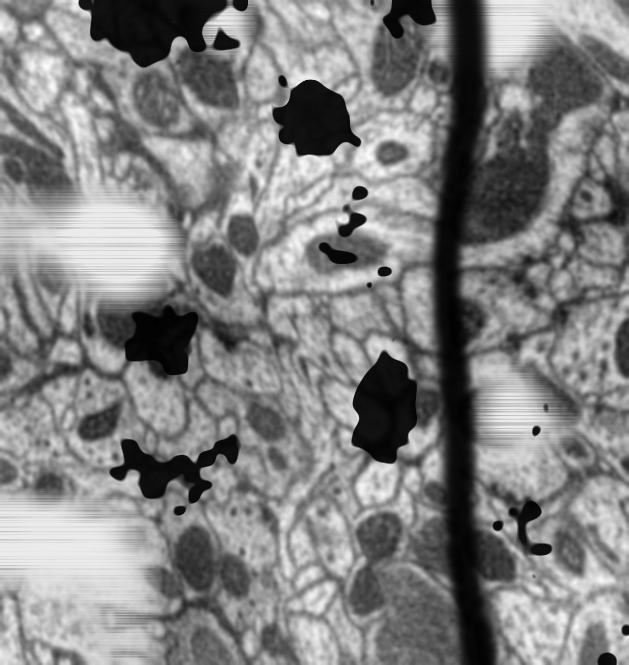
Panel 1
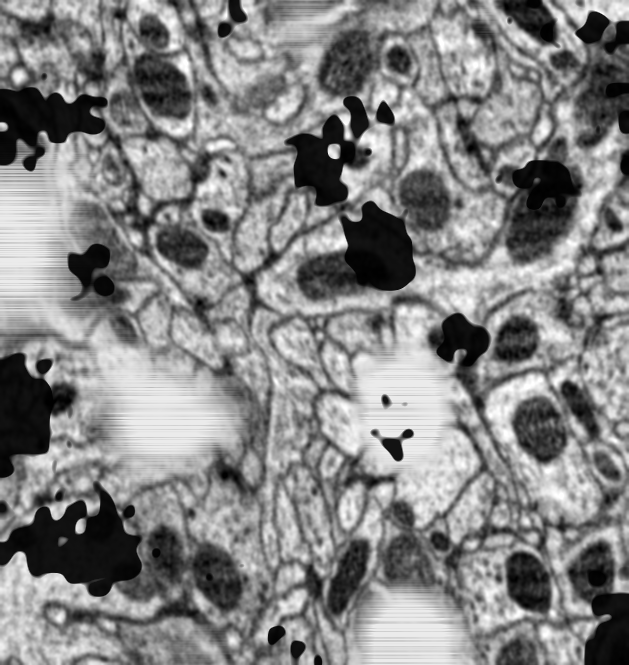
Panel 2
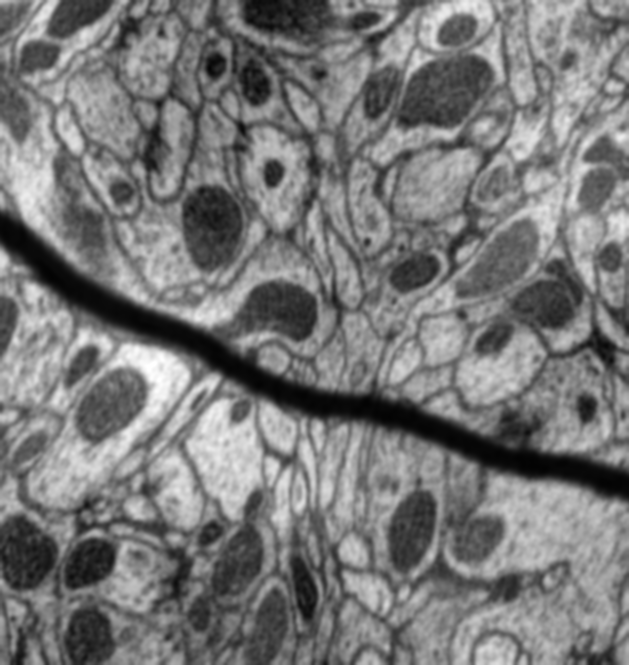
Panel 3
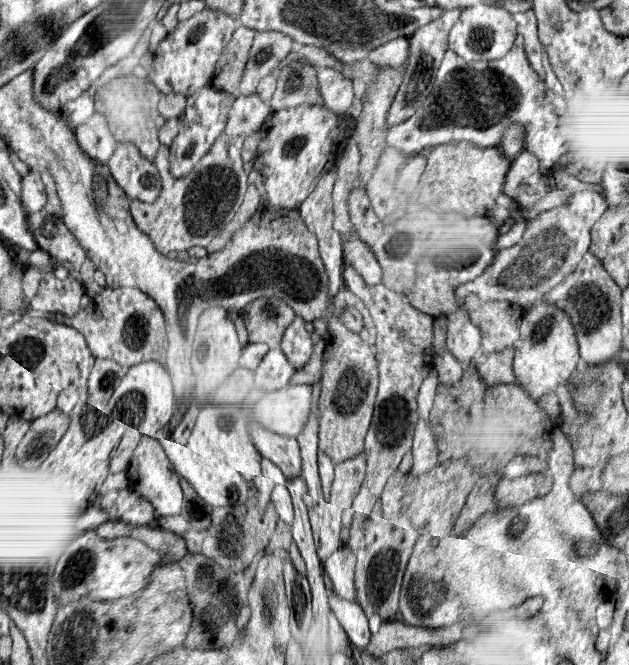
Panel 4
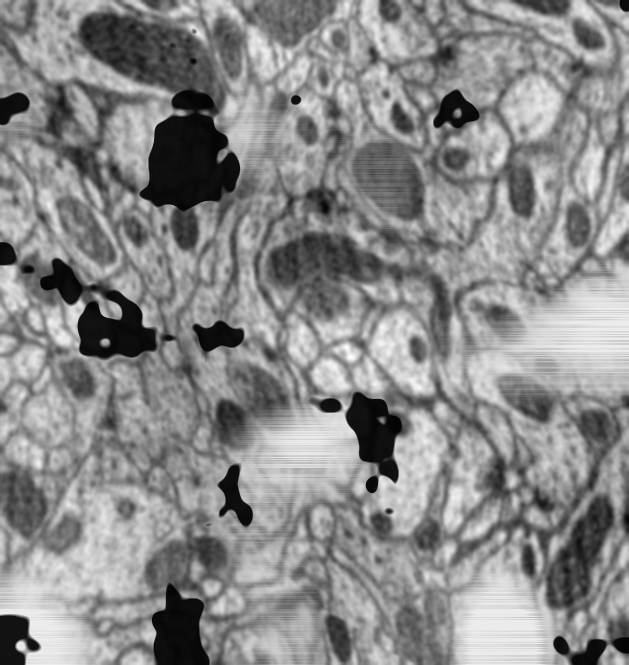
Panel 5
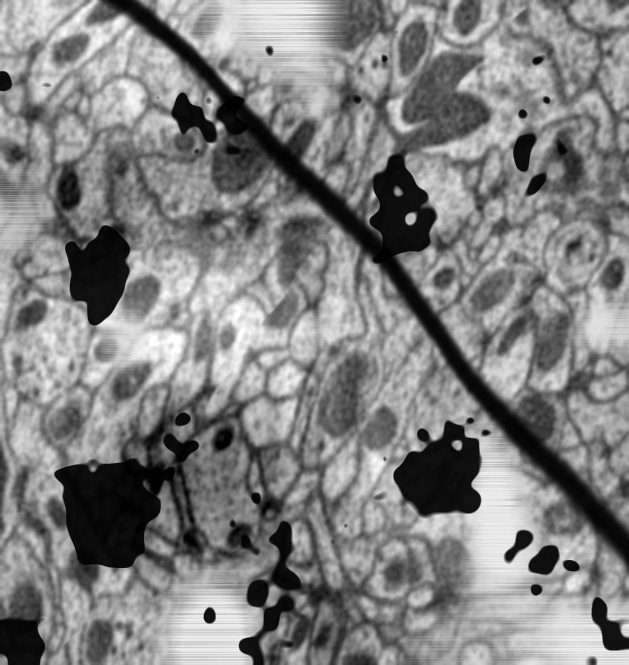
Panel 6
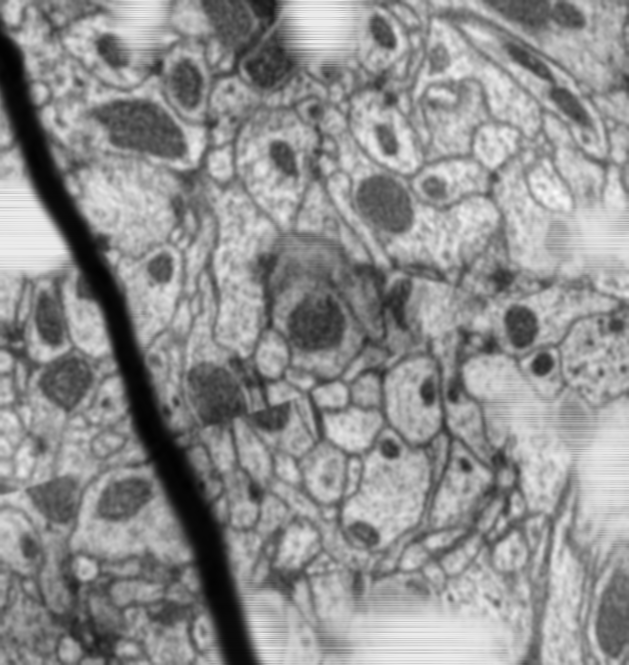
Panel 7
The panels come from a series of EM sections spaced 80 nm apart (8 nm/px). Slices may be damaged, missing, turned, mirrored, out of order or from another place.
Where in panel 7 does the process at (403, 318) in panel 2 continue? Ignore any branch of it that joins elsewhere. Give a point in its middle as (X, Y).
(411, 403)

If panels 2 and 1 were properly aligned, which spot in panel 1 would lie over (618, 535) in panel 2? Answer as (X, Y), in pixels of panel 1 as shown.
(584, 506)

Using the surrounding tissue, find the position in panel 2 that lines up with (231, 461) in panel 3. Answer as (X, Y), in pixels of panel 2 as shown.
(428, 479)

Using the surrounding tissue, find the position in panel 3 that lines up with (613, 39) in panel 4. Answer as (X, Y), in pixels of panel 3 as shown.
(604, 17)

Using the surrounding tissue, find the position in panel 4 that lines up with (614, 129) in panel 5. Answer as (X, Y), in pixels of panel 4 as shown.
(19, 164)

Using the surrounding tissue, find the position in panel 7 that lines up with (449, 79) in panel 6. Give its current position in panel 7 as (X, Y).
(136, 119)

